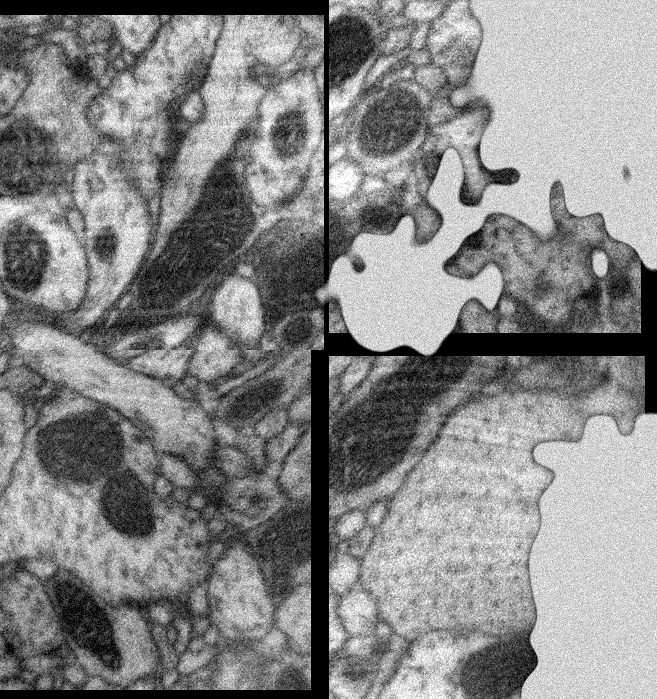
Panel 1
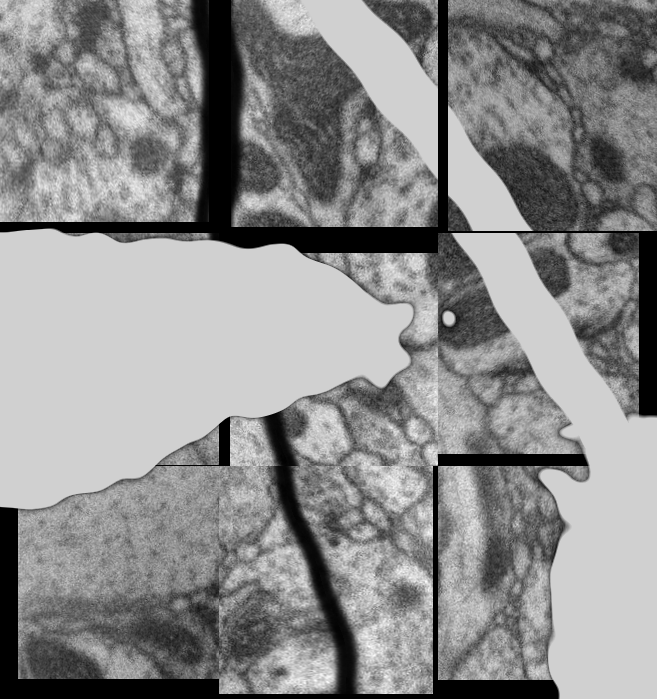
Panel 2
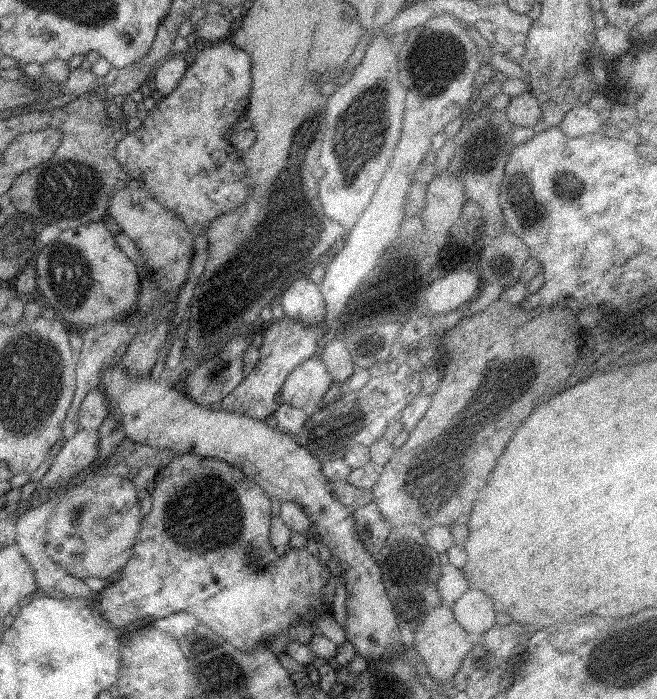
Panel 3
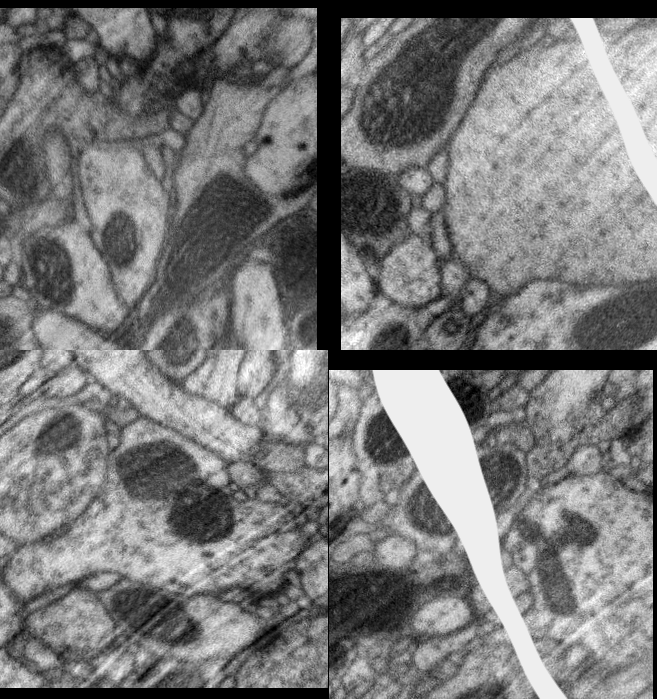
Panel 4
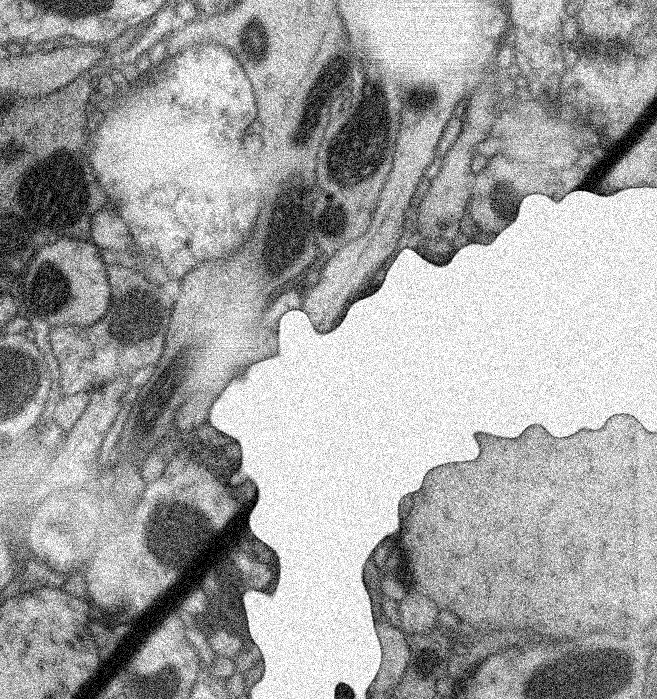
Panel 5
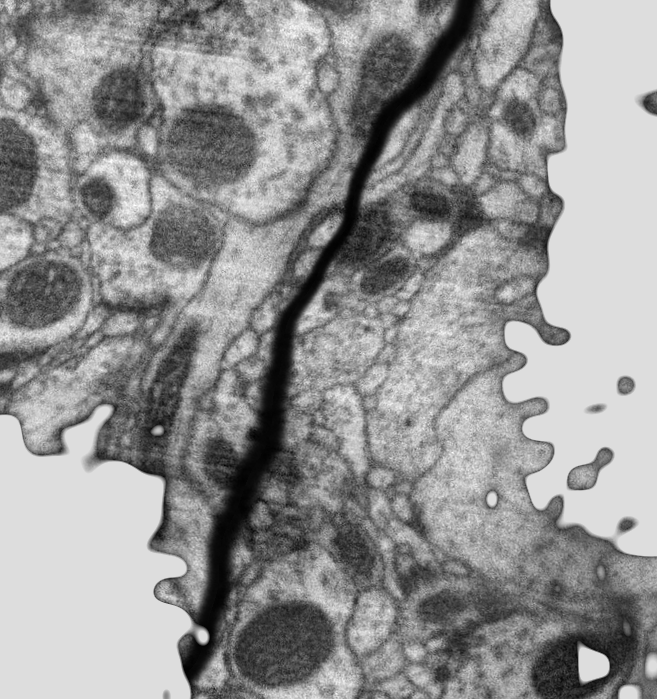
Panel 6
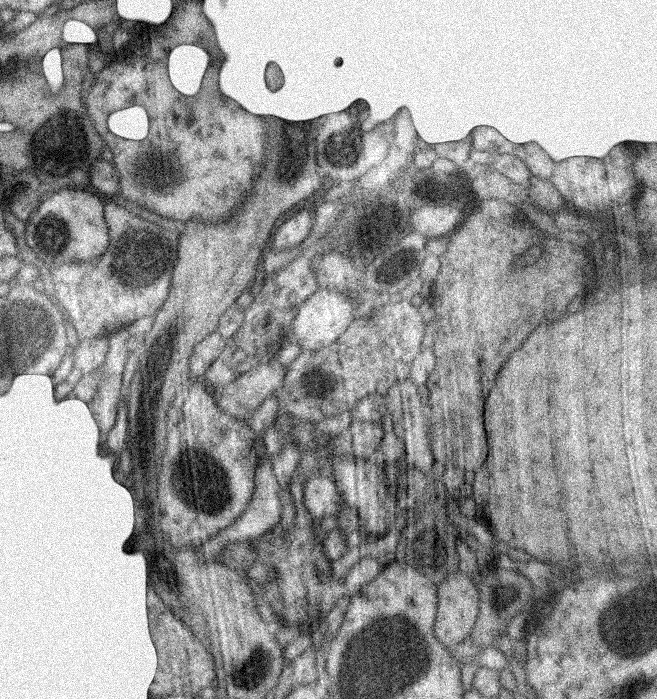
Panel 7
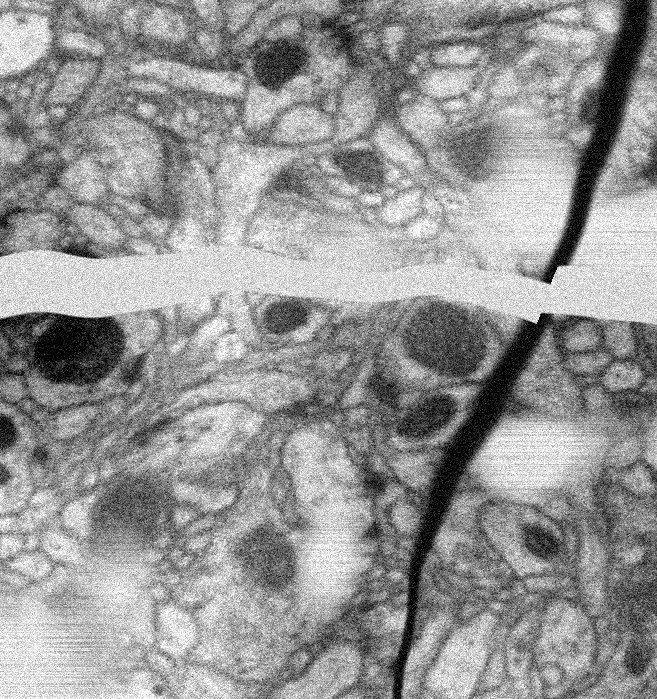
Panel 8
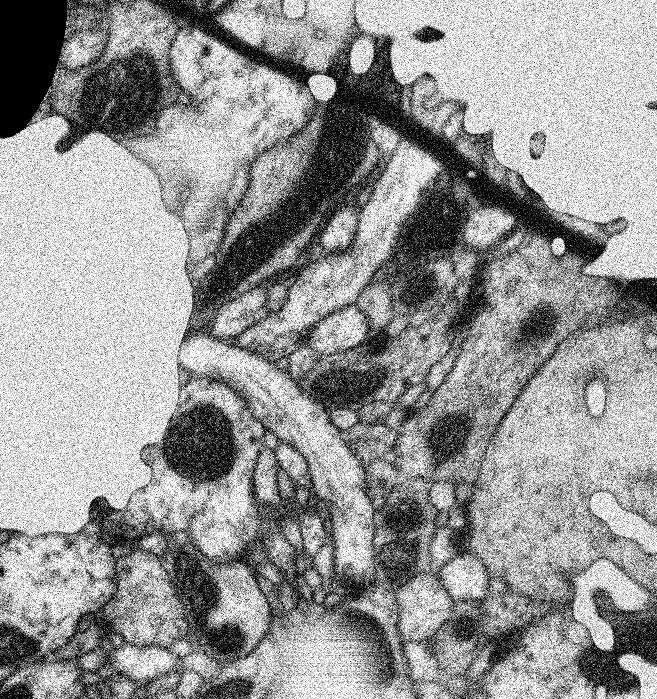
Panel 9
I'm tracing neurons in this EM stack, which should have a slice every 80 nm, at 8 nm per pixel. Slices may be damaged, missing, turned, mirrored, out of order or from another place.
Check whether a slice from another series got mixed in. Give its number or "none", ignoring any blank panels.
8

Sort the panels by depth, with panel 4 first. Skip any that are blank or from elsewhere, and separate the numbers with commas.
4, 1, 3, 9, 5, 7, 6, 2

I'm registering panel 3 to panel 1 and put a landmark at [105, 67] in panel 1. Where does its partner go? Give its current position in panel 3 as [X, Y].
[138, 116]

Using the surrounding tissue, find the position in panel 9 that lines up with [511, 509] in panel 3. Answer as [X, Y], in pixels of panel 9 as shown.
[518, 468]

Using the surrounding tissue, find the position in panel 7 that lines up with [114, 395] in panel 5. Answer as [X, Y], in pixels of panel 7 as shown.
[125, 337]

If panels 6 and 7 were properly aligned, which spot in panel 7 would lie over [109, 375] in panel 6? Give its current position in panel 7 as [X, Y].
[99, 408]

